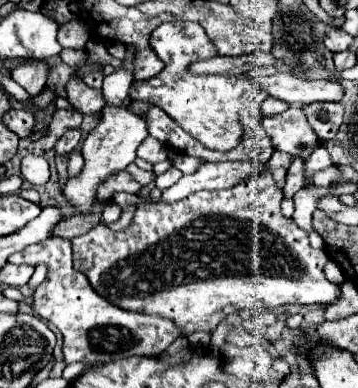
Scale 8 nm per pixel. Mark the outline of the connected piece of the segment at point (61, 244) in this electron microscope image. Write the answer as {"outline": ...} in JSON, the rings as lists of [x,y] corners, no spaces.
{"outline":[[[50,237],[28,247],[28,253],[18,255],[24,265],[46,265],[46,281],[34,291],[30,307],[38,317],[52,323],[64,337],[64,363],[104,363],[130,355],[160,355],[170,343],[180,337],[180,331],[166,319],[154,315],[130,313],[114,307],[102,299],[88,283],[88,277],[72,267],[70,241],[64,237]]]}

